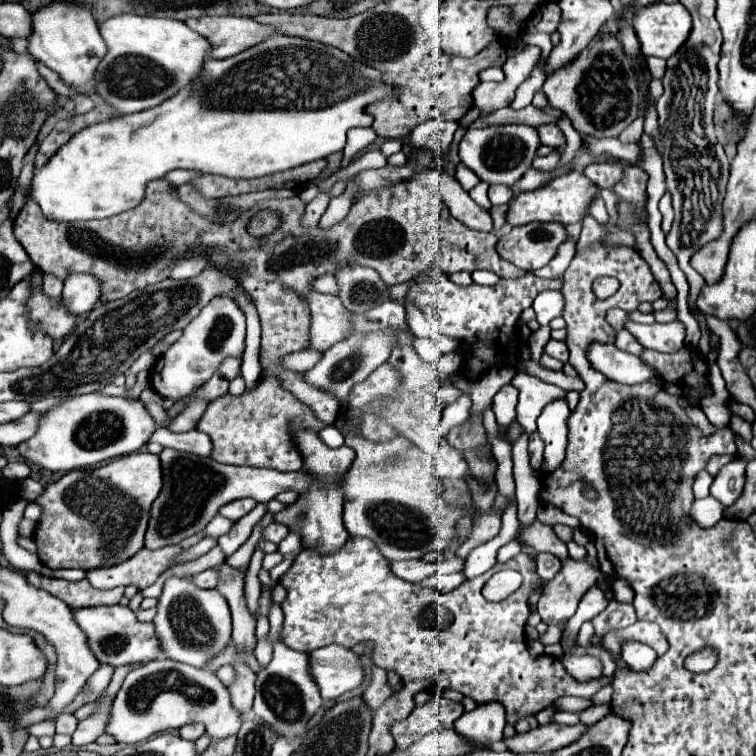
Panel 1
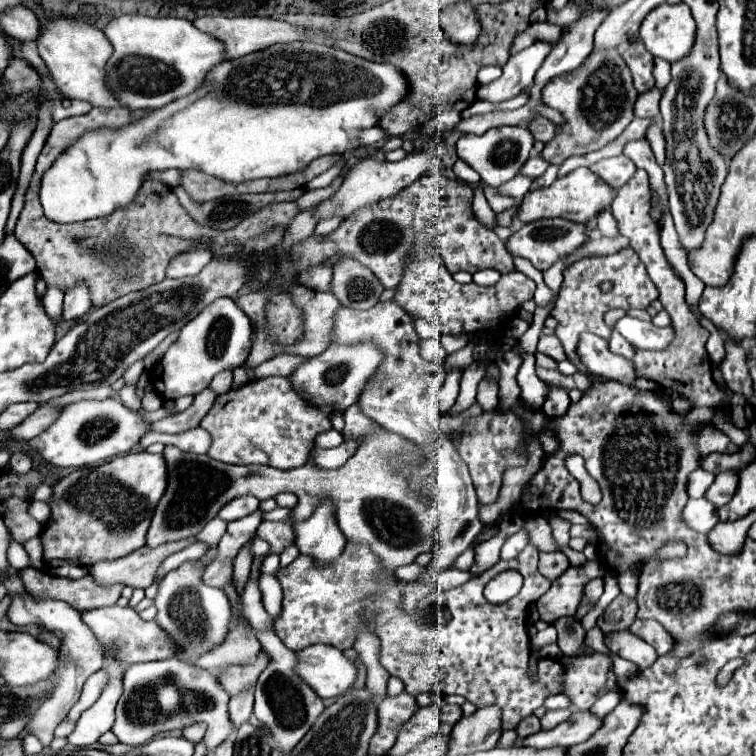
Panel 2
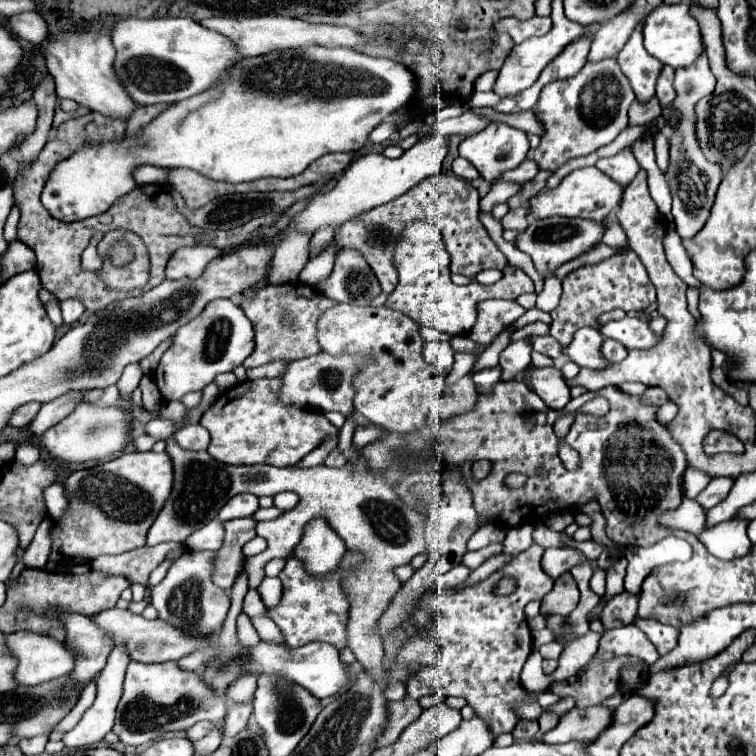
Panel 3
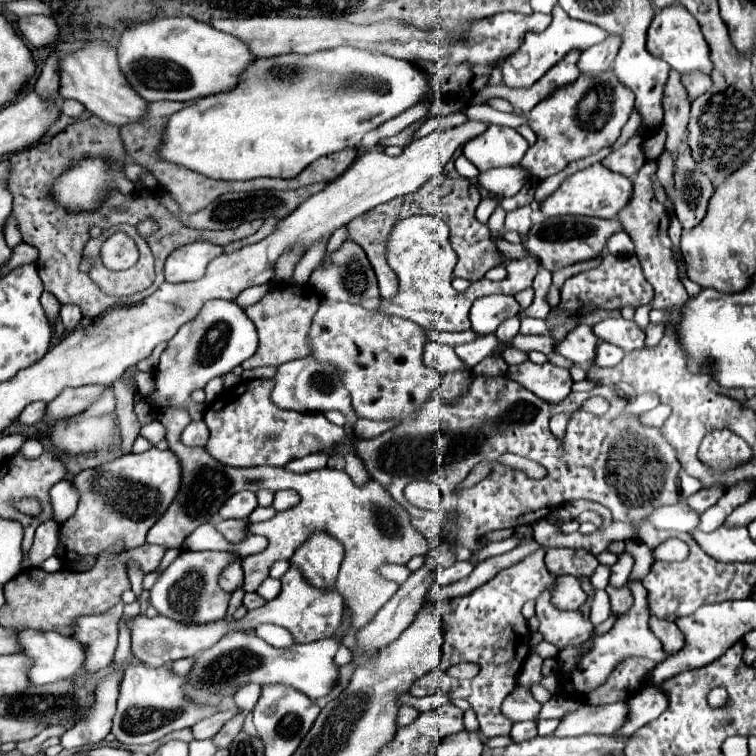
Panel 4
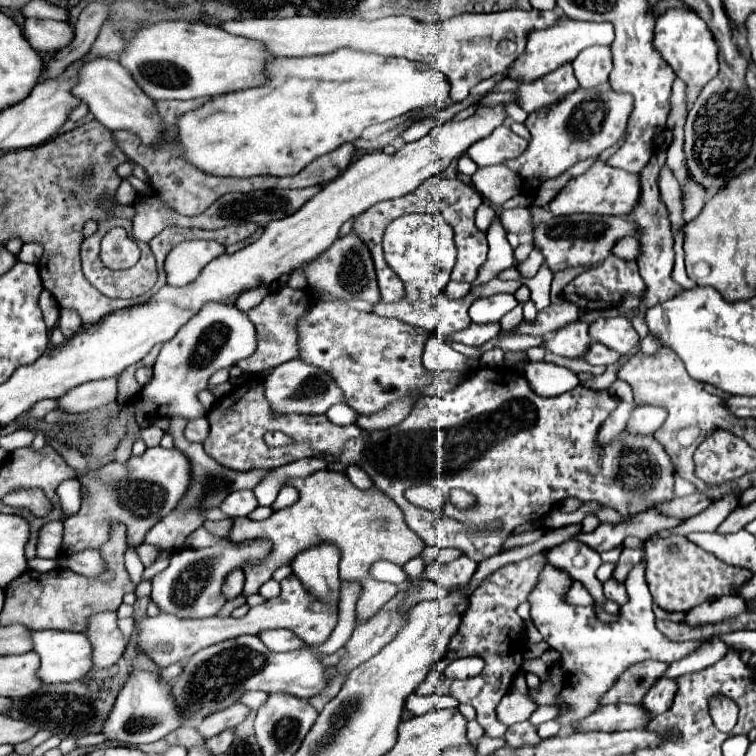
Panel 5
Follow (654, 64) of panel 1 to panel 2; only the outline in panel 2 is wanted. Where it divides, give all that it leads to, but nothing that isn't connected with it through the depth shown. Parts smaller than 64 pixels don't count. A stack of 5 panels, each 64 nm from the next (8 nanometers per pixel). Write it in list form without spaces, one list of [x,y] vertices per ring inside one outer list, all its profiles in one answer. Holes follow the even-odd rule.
[[[656,60],[654,78],[656,78],[656,86],[658,86],[658,90],[664,92],[666,86],[668,86],[668,82],[672,80],[672,76],[670,76],[670,64],[664,62],[664,60]]]

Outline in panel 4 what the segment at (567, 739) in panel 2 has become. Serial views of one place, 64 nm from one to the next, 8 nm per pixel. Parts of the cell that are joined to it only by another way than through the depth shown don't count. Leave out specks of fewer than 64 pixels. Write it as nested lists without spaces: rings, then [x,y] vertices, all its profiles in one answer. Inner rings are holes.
[[[624,702],[606,706],[582,706],[564,716],[556,736],[582,736],[582,734],[614,734],[628,720],[628,706]]]

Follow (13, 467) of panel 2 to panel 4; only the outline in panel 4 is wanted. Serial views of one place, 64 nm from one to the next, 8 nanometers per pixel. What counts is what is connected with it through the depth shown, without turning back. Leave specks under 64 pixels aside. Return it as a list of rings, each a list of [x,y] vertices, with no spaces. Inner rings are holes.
[[[29,438],[20,451],[26,458],[34,459],[40,456],[43,450],[43,445],[38,438]]]

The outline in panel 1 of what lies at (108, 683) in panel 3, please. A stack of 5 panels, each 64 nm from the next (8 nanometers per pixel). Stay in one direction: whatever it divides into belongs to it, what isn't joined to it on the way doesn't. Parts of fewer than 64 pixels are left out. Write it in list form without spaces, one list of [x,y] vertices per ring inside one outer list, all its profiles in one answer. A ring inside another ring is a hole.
[[[114,696],[102,698],[94,714],[90,714],[90,716],[84,718],[84,720],[78,720],[78,728],[76,728],[76,732],[72,734],[72,744],[74,744],[74,746],[86,746],[86,744],[90,744],[90,742],[96,742],[96,738],[98,738],[100,734],[104,734],[106,724],[108,724],[108,718],[110,718],[112,700],[114,700]]]

